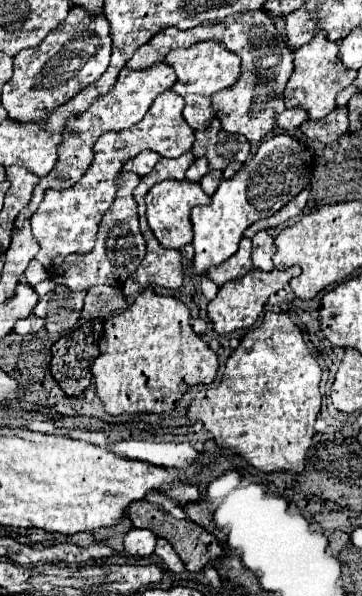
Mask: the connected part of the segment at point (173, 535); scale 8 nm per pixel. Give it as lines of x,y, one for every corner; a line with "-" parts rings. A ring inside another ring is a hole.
146,499
134,501
134,503
126,509
126,515
128,515
128,519
134,523
134,527
138,527
138,529
150,529
154,535
166,539
166,541
174,547
174,551
180,555
180,559
184,561
186,569
192,571
192,573
200,573
200,571
204,571
204,567
208,567
212,561
224,557
224,549
222,549
222,545
216,541
214,535
210,535
206,529
202,529
202,527
196,525
196,523
178,521
178,519
172,517
162,505
148,503

